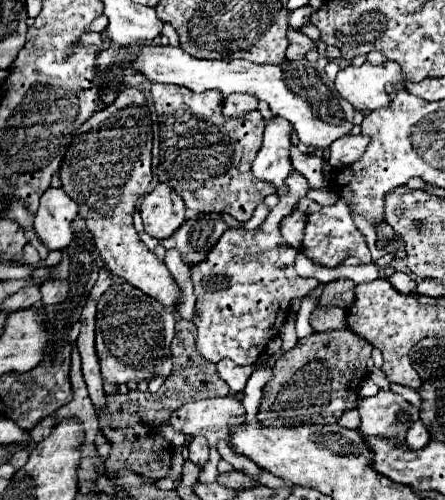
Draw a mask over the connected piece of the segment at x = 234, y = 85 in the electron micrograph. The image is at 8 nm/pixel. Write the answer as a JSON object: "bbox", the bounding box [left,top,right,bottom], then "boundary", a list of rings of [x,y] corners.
{"bbox":[129,45,355,147],"boundary":[[[141,45],[139,55],[129,61],[129,67],[145,75],[151,83],[173,83],[187,87],[195,93],[207,89],[219,89],[225,97],[231,93],[249,93],[261,101],[267,101],[271,111],[287,119],[301,143],[313,147],[329,147],[341,135],[347,135],[353,127],[355,109],[337,93],[333,81],[325,75],[325,65],[329,59],[317,61],[285,61],[283,65],[259,65],[251,61],[207,61],[185,55],[173,45]]]}

